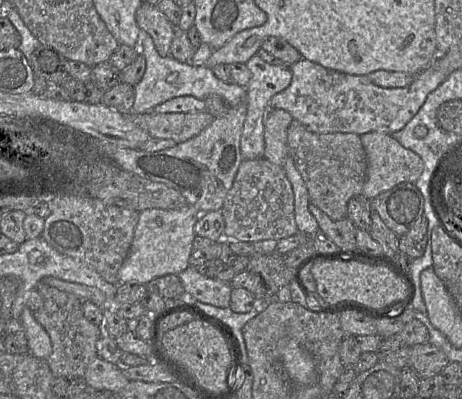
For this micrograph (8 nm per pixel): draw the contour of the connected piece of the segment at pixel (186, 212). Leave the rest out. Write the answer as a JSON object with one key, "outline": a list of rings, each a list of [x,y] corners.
{"outline":[[[190,204],[180,209],[151,208],[141,211],[130,250],[118,271],[119,281],[147,284],[156,277],[178,275],[184,271],[189,266],[194,226],[201,213]]]}

